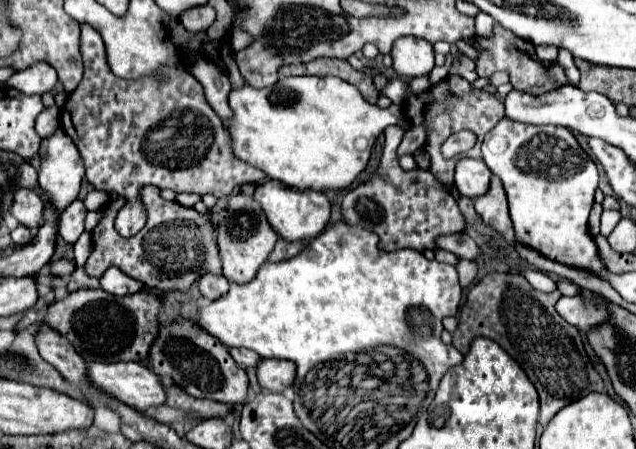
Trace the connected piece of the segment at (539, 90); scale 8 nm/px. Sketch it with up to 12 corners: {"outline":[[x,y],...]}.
{"outline":[[496,25],[478,39],[476,71],[508,71],[514,89],[542,95],[568,83],[556,61]]}

